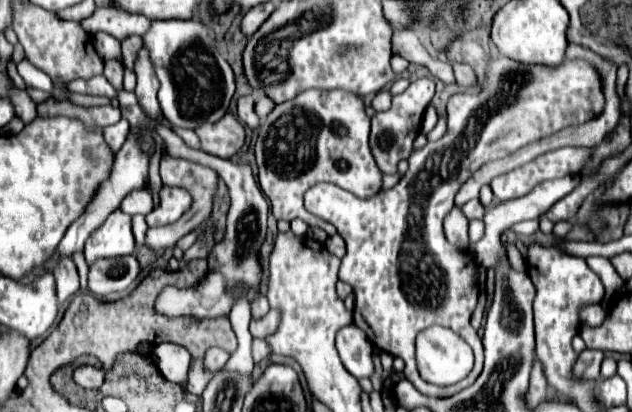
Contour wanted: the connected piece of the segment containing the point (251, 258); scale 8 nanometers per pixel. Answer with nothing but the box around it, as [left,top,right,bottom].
[68,75,268,319]

